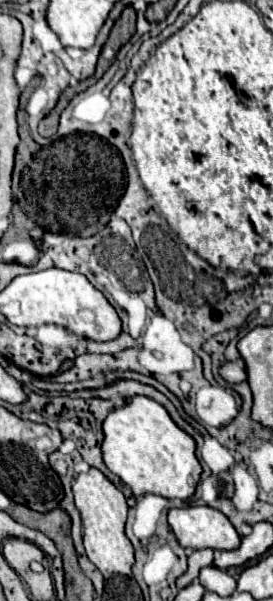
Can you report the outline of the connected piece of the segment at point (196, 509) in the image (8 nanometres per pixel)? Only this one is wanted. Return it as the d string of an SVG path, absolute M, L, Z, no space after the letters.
M186 506L168 510L168 524L180 546L234 550L240 546L240 536L230 520L210 506Z

